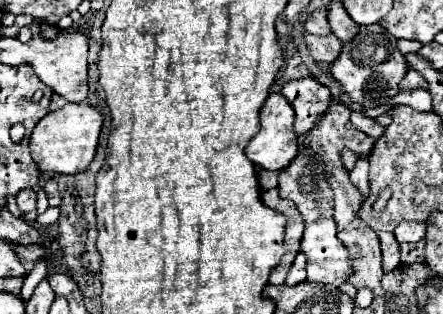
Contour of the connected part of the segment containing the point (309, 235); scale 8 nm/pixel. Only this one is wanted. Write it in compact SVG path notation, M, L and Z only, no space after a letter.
M300 148L296 158L288 168L284 168L278 176L278 194L280 198L292 200L300 214L304 216L304 236L300 242L300 252L306 256L306 280L308 282L322 282L340 286L346 282L346 276L350 272L350 256L346 254L346 248L336 236L336 222L334 222L334 192L328 184L328 174L324 170L324 164L314 160L316 150Z

